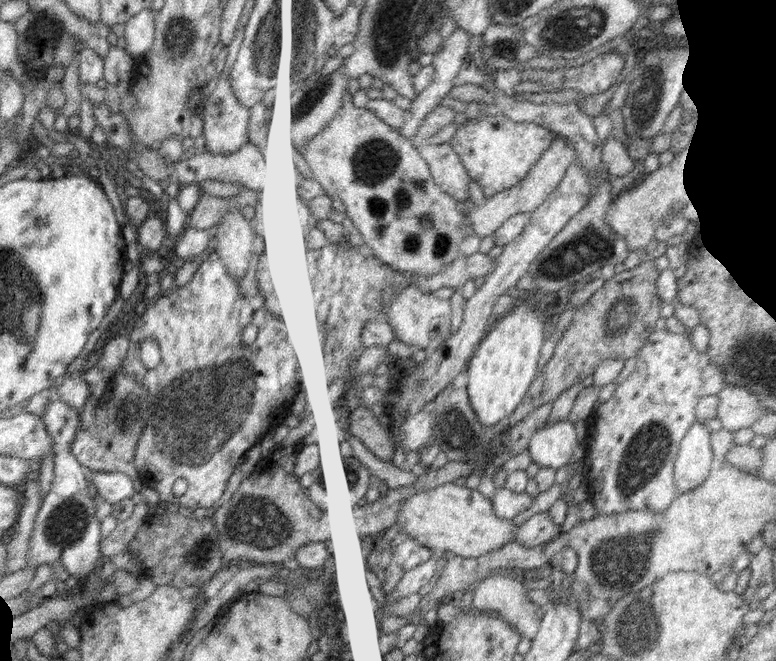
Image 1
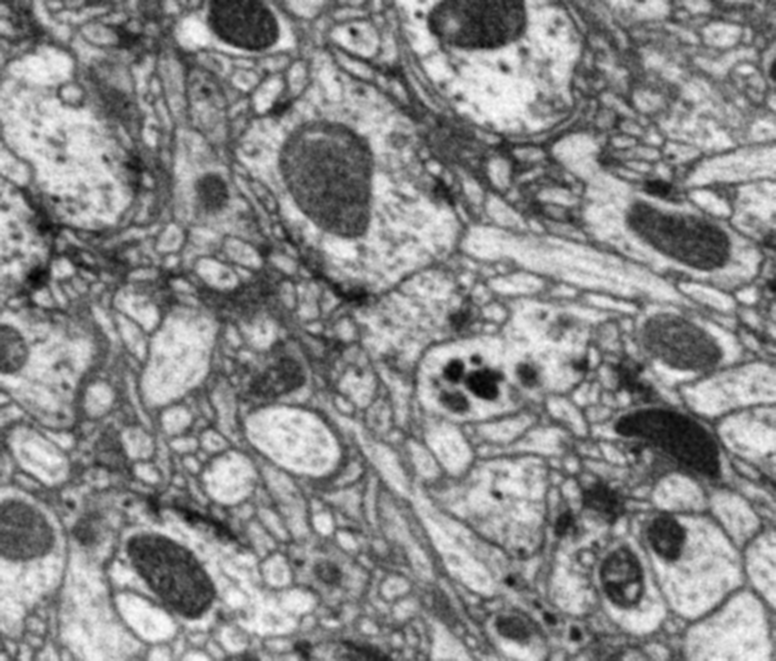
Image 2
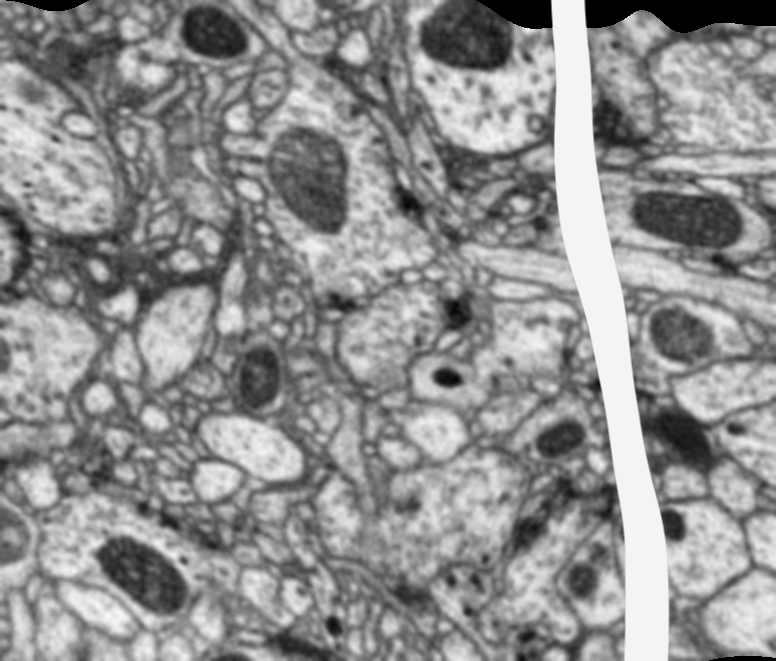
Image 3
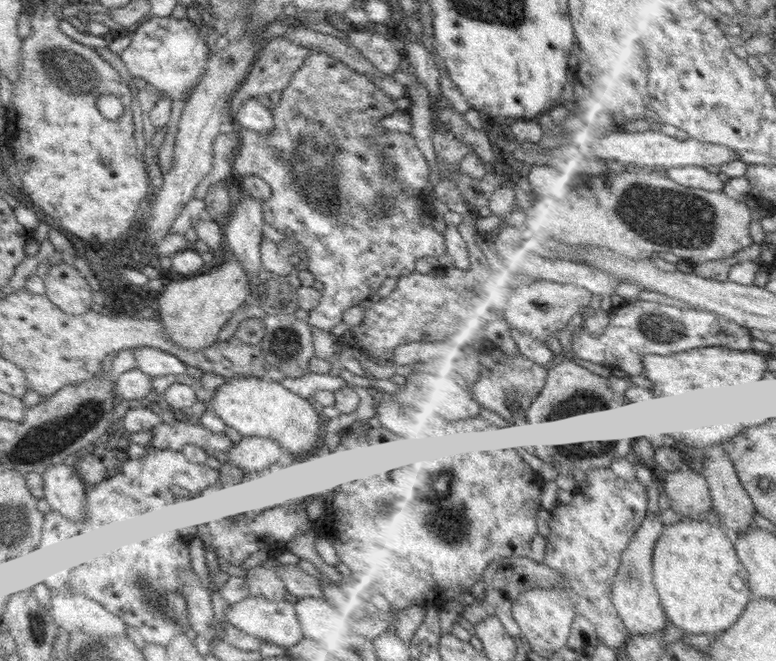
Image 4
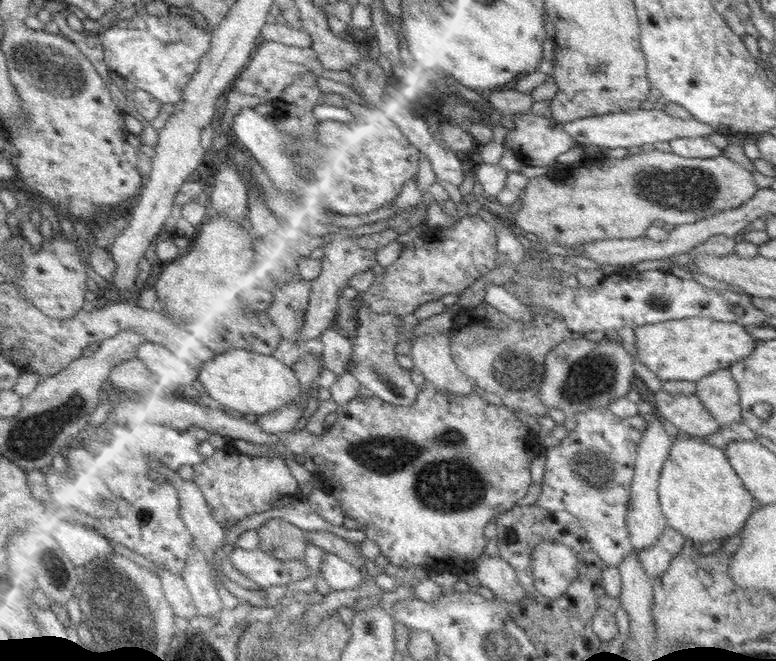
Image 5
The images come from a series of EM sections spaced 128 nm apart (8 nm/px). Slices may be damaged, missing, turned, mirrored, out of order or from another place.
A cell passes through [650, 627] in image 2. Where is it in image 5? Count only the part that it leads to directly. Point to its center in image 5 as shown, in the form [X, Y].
[645, 522]

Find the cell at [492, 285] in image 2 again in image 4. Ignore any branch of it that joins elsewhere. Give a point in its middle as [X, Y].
[552, 271]

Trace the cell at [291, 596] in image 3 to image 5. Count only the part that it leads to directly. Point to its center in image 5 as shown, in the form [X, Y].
[338, 575]

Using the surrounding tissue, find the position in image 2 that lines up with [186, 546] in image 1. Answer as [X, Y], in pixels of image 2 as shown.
[196, 131]

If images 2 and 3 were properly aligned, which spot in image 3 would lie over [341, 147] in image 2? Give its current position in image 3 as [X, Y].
[326, 149]

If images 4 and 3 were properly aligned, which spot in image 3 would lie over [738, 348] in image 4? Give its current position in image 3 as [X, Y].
[745, 362]

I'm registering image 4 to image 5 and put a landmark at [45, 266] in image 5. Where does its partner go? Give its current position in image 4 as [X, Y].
[52, 277]

